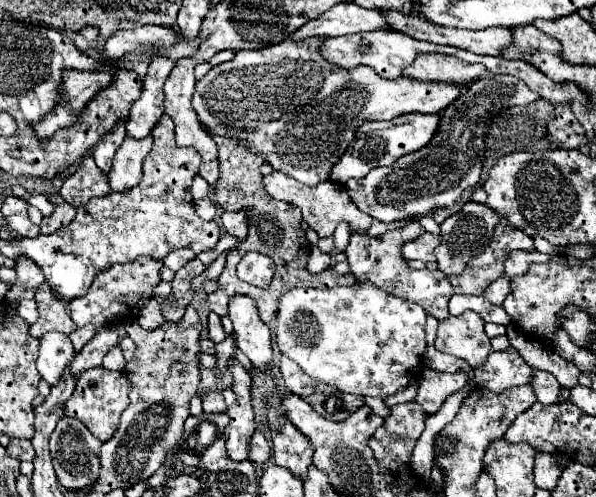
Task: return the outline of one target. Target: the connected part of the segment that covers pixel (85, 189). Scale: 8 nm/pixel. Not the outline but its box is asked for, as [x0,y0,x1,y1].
[59,156,109,208]

